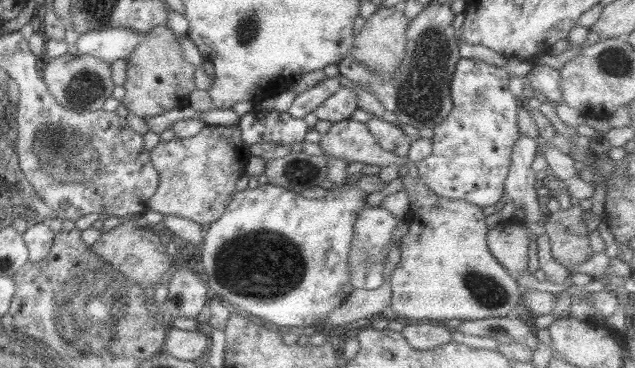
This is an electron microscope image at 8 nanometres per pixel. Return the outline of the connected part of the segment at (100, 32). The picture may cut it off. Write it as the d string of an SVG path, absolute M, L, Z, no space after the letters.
M109 26L83 32L77 38L77 54L95 56L106 64L125 59L139 42L137 34L129 28Z

